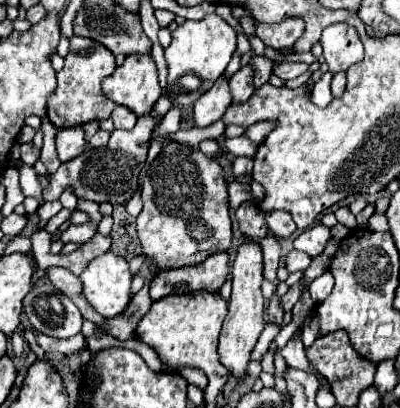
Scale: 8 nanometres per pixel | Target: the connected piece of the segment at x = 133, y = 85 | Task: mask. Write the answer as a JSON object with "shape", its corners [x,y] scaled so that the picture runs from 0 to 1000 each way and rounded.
{"shape":[[[378,130],[318,135],[308,159],[258,194],[258,228],[293,257],[323,262],[343,287],[368,282],[403,238],[393,164]]]}

